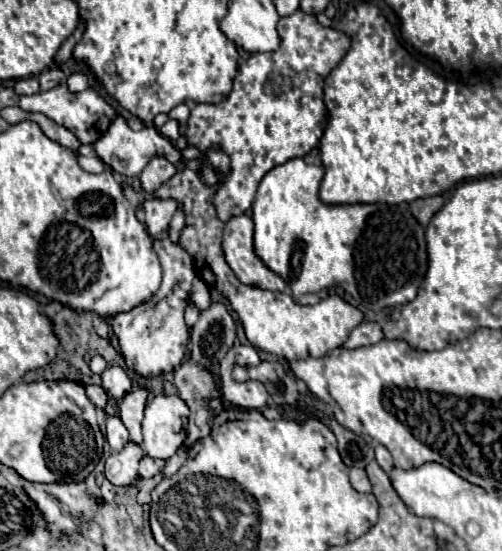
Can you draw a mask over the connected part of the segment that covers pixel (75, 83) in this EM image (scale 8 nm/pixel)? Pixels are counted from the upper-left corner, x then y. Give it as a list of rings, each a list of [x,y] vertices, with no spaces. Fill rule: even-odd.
[[[71,74],[67,78],[67,88],[69,92],[77,94],[77,92],[83,92],[87,88],[87,76],[85,74]]]

